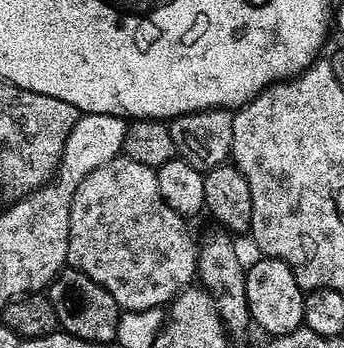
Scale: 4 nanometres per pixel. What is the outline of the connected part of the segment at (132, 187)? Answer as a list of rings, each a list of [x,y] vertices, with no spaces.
[[[124,155],[116,157],[111,163],[103,163],[103,167],[99,167],[95,171],[91,171],[83,179],[83,183],[79,183],[79,187],[75,191],[75,199],[71,203],[71,223],[69,224],[69,260],[68,264],[72,268],[77,269],[83,275],[90,277],[95,283],[99,283],[99,287],[103,287],[111,295],[111,299],[115,299],[118,310],[138,313],[144,309],[156,309],[158,307],[168,306],[169,302],[177,296],[183,289],[188,289],[194,284],[197,277],[197,250],[195,237],[189,234],[186,218],[181,217],[175,211],[171,211],[171,207],[167,207],[167,203],[159,195],[159,183],[154,169],[147,167],[143,163],[135,163],[135,159]]]

